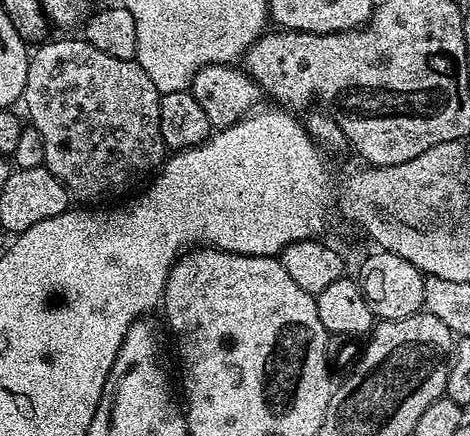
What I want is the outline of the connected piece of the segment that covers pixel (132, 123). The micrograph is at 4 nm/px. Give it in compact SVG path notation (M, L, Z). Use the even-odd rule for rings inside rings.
M82 37L48 42L41 42L31 52L22 107L28 110L30 126L42 133L43 166L67 189L69 196L88 205L91 199L120 191L131 179L159 168L166 158L160 128L161 94L154 89L154 81L146 77L146 69L135 59L109 57Z

